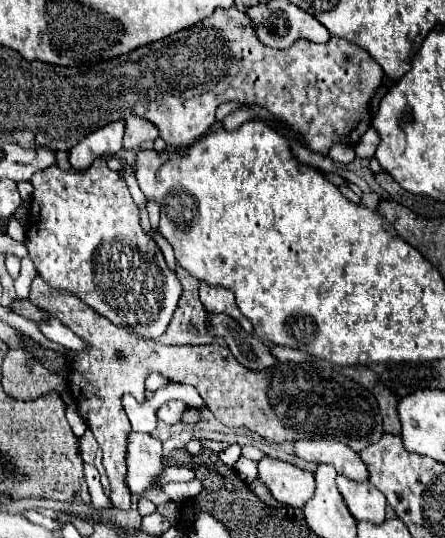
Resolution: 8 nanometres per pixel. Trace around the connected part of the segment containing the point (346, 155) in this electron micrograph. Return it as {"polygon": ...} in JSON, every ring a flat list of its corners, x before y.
{"polygon":[[337,143,331,147,329,151,329,157,335,161,335,163,343,163,343,165,349,165,353,159,355,159,355,151,351,145,345,145,345,143]]}

